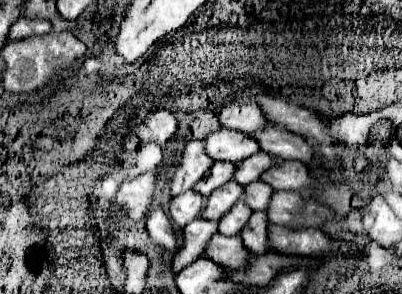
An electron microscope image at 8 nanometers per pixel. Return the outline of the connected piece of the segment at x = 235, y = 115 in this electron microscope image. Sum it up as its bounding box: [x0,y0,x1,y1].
[219,102,271,134]

